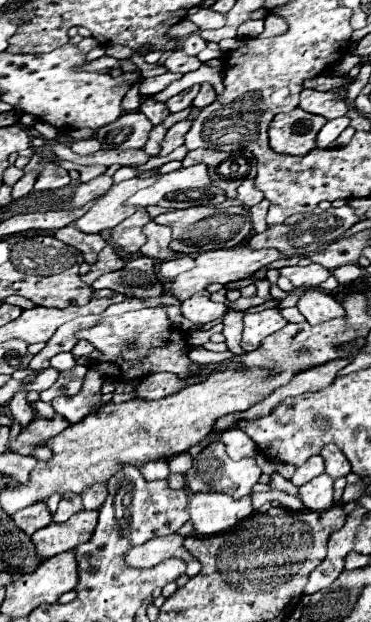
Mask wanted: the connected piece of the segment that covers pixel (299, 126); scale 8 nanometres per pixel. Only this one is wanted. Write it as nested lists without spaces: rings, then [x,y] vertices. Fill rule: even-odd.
[[[293,109],[289,113],[279,113],[269,125],[269,145],[277,153],[287,153],[287,155],[305,155],[311,149],[315,149],[315,137],[321,131],[321,127],[327,123],[327,119],[319,115],[305,113],[303,109]]]

